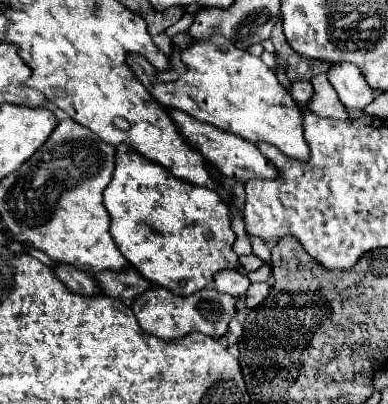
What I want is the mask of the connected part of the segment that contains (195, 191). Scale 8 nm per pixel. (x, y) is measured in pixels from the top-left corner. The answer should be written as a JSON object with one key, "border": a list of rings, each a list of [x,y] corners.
{"border":[[[130,146],[116,148],[116,170],[104,190],[104,204],[112,218],[110,234],[114,242],[152,286],[188,296],[206,288],[216,272],[240,266],[232,250],[236,236],[230,228],[230,212],[218,192],[172,178],[168,170],[146,160]]]}

